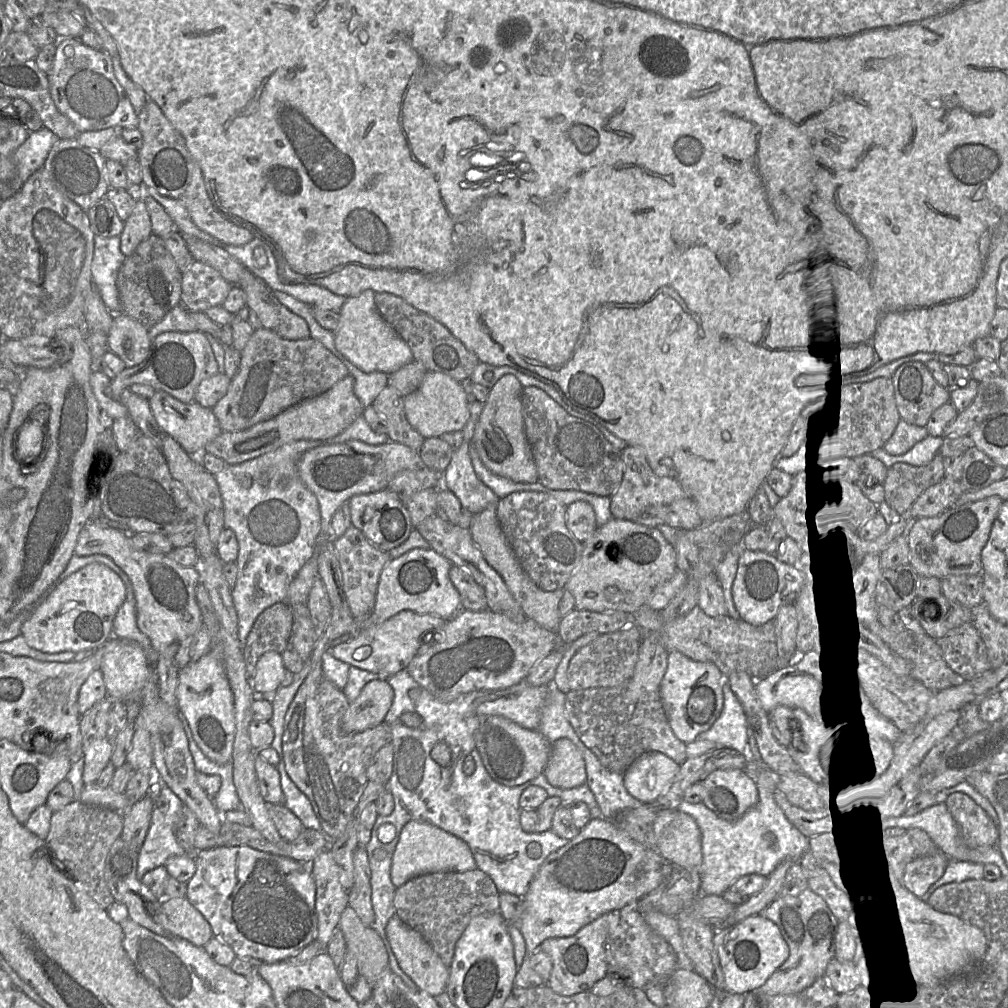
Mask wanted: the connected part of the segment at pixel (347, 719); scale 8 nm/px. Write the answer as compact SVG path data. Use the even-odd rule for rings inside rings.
M386 680L367 683L359 696L351 703L341 720L344 734L363 732L384 722L394 698L394 692Z

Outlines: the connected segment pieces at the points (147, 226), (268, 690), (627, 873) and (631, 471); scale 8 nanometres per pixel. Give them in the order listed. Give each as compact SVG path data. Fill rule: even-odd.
M138 199L131 214L125 220L119 236L121 252L126 257L131 255L136 247L151 234L151 221L147 206L144 200Z
M276 652L263 654L257 661L253 691L258 695L273 695L285 675L282 655Z
M605 818L591 819L579 835L565 846L551 853L540 866L526 894L522 897L524 911L515 925L526 941L527 953L517 970L514 985L518 988L533 988L547 985L530 965L531 956L539 951L539 946L548 938L569 937L601 915L620 910L636 902L658 888L665 881L661 867L666 862L656 851L634 841Z
M626 445L621 451L624 463L622 481L610 497L610 512L612 517L635 521L649 506L668 505L675 500L687 498L681 485L669 477L659 477L650 468L642 447Z

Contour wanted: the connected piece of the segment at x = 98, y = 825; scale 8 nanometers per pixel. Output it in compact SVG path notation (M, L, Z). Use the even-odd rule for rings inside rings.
M74 800L63 809L53 812L45 839L51 859L59 860L65 866L66 873L106 910L116 901L105 881L105 861L112 844L121 837L122 831L122 813Z

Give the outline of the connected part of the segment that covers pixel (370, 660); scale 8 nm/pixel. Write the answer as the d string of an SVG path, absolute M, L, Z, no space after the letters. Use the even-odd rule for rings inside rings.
M404 610L378 625L366 627L354 639L332 647L328 652L350 666L390 677L405 670L422 645L424 635L436 631L445 622L439 616Z

